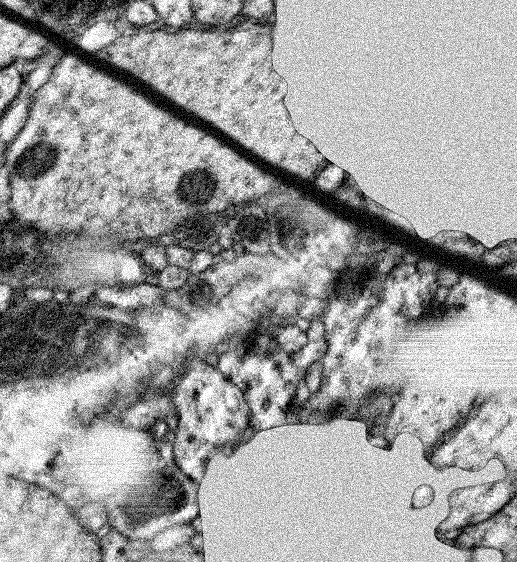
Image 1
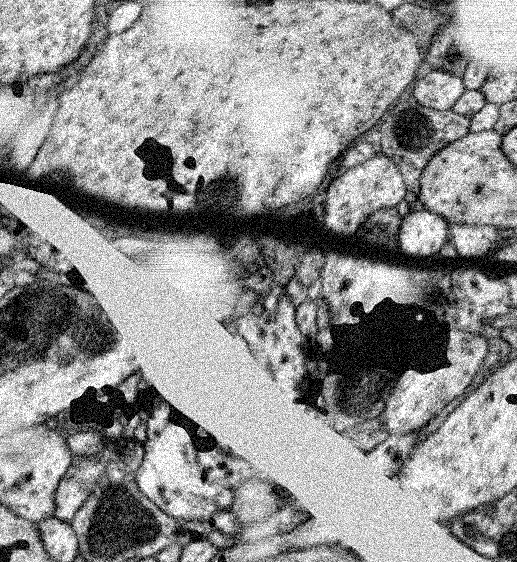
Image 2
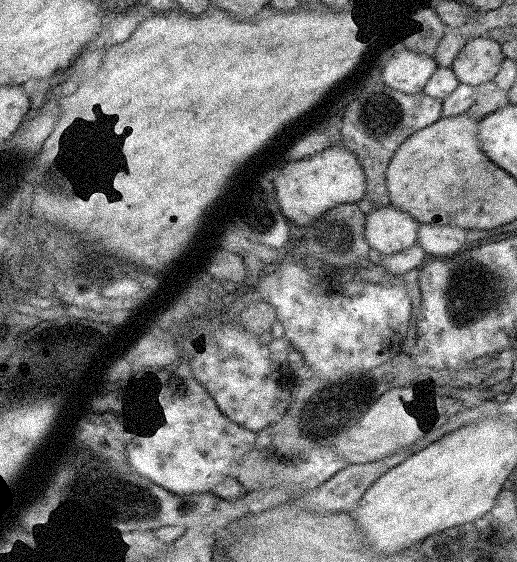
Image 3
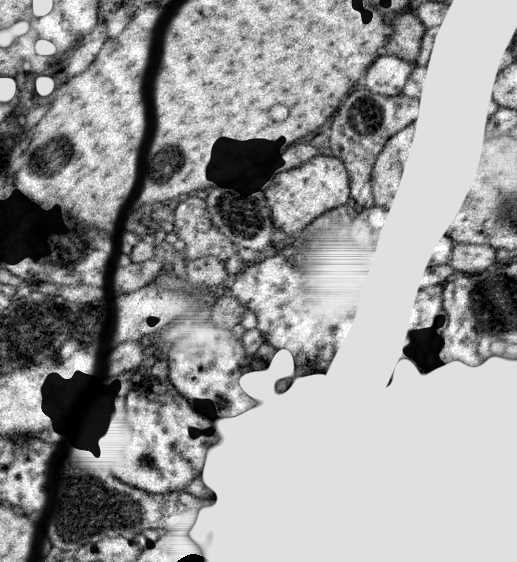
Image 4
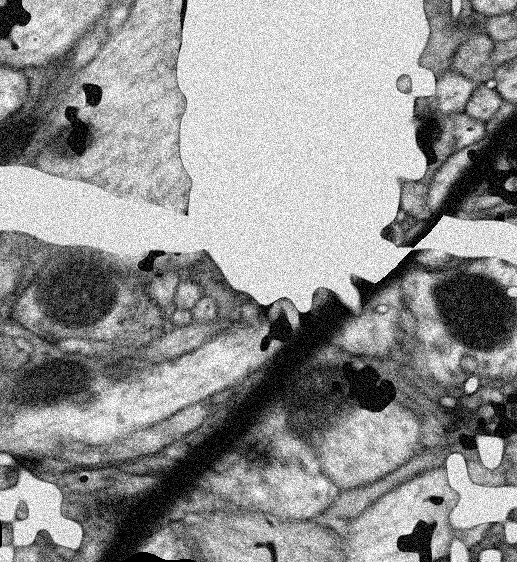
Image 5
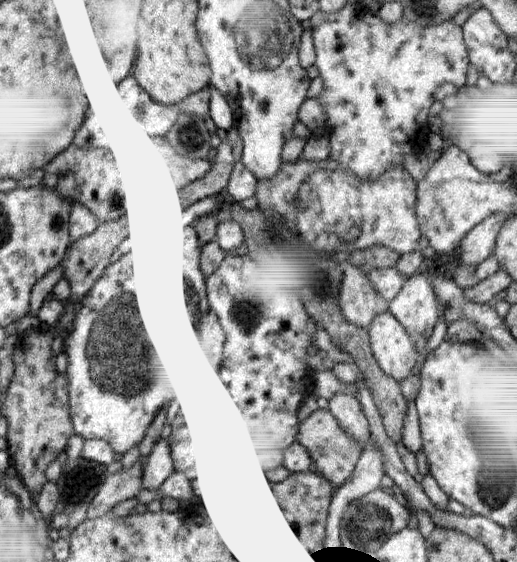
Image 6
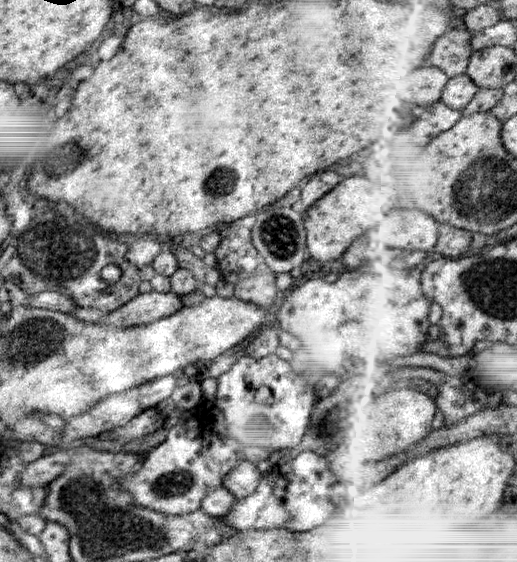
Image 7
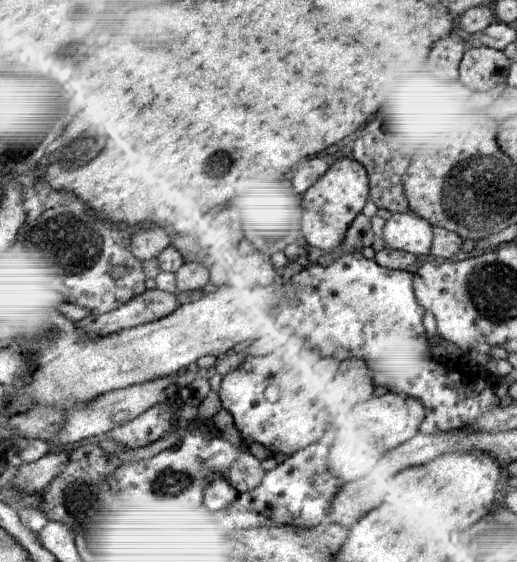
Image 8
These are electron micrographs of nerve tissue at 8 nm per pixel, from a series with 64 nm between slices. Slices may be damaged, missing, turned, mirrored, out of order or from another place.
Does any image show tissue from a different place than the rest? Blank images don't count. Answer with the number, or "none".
6

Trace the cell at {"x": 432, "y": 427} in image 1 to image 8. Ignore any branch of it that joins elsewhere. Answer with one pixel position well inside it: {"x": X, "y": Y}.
{"x": 371, "y": 429}

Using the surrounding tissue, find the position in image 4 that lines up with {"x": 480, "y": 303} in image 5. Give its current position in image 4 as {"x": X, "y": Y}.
{"x": 515, "y": 296}

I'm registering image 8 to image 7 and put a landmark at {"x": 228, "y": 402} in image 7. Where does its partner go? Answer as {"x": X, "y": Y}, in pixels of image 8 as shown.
{"x": 235, "y": 400}

